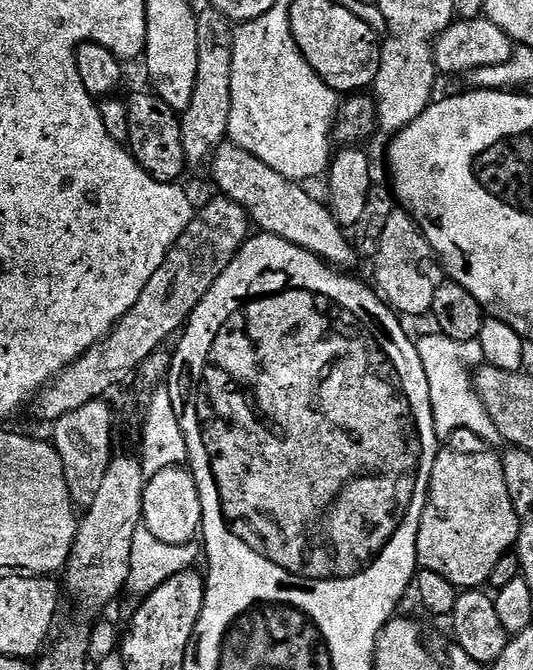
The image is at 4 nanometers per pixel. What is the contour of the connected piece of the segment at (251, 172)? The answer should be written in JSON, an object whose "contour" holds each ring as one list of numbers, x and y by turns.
{"contour":[[225,142,221,144,210,165,212,176,220,187,219,195,226,200,238,202,248,212,248,219,256,224,261,233,269,236,277,236,310,254,314,254,329,266,335,266,340,270,348,270,358,253,345,231,335,220,331,208,322,199,315,200,307,192,303,183,282,178,266,166,260,158,254,158,242,150,236,144]]}

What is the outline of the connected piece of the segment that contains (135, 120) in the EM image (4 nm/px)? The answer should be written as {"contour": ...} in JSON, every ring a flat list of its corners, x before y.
{"contour":[[136,92,127,97,128,117,130,118,130,134,127,147,142,167,158,182,163,184,177,183,180,175,186,172,188,159,184,153,180,116,173,108,166,106,162,98,148,92]]}

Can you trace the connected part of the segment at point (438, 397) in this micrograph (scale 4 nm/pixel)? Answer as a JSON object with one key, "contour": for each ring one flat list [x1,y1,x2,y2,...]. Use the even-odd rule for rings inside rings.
{"contour":[[443,334,435,335,419,337,416,340,416,349,422,358,422,366,426,366,426,382,430,382,430,400,437,433,447,438,453,432,466,432,473,437,481,436,489,443,489,447,501,447,501,432,474,387,474,370,484,364,480,341,458,342]]}

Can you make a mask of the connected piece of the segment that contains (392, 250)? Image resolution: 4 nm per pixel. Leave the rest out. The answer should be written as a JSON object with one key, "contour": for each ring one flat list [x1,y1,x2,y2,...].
{"contour":[[393,210,382,233,382,242,374,258,376,264,376,284,379,295,389,308,401,317,427,317,434,306,434,293,446,279,446,269,439,256,424,237,424,231,416,225,413,216,403,210]]}

